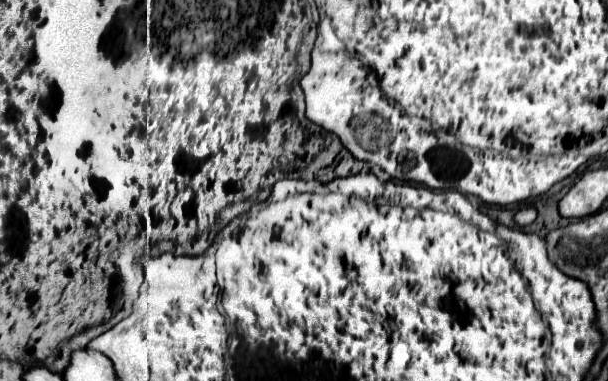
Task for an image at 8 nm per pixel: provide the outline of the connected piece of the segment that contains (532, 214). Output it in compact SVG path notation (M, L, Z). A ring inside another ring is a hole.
M533 205L523 207L523 209L515 215L515 221L517 221L519 225L531 225L535 219L537 219L537 209L535 209Z

